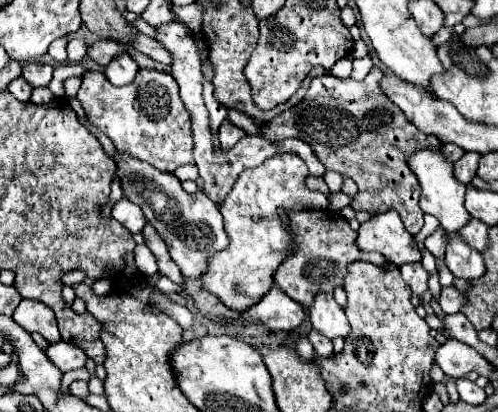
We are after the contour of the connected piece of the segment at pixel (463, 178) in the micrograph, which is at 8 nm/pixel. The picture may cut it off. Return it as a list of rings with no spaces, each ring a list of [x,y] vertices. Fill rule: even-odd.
[[[465,153],[459,161],[455,161],[455,165],[453,165],[453,175],[455,175],[455,179],[467,185],[467,183],[475,177],[475,173],[477,173],[479,157],[481,157],[481,155],[477,155],[477,153]]]

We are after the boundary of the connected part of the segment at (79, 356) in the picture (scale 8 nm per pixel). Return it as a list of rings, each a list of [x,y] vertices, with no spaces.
[[[65,341],[53,343],[45,353],[63,373],[71,371],[71,369],[83,369],[87,363],[87,355],[83,353],[83,349],[71,345],[71,343],[65,343]]]

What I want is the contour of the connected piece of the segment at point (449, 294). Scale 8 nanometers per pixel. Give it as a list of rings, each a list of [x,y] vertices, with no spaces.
[[[441,289],[441,297],[439,297],[439,305],[445,313],[459,313],[465,305],[467,305],[467,297],[463,293],[459,293],[457,289]]]

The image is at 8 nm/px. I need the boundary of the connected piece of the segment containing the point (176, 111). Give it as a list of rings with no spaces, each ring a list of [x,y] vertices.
[[[139,69],[135,79],[129,85],[115,87],[109,83],[109,79],[101,71],[87,71],[83,75],[81,89],[77,93],[77,99],[81,101],[87,119],[99,127],[121,153],[127,153],[135,159],[147,161],[159,171],[173,173],[177,167],[185,163],[193,163],[193,129],[191,129],[191,115],[185,109],[179,93],[177,93],[177,83],[169,73],[155,71],[155,69]]]

